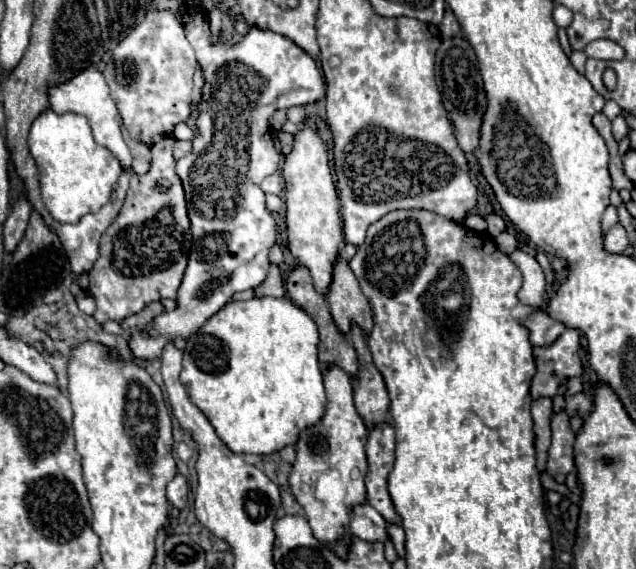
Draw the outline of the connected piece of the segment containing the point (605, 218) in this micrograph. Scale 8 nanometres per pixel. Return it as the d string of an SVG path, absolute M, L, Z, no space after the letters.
M609 205L608 208L606 208L601 220L603 234L605 235L610 226L613 226L616 223L618 223L617 209L612 205Z

